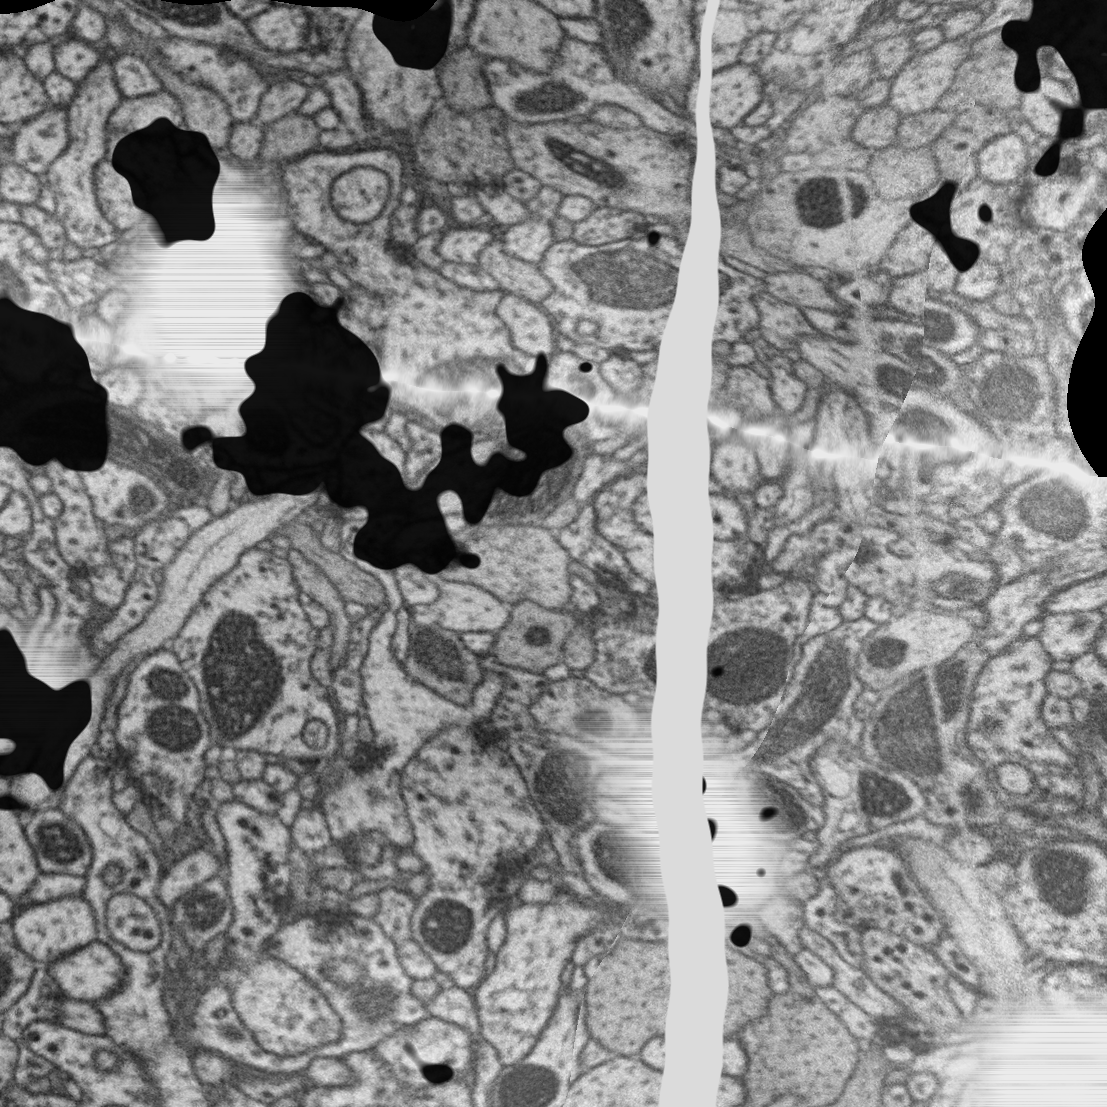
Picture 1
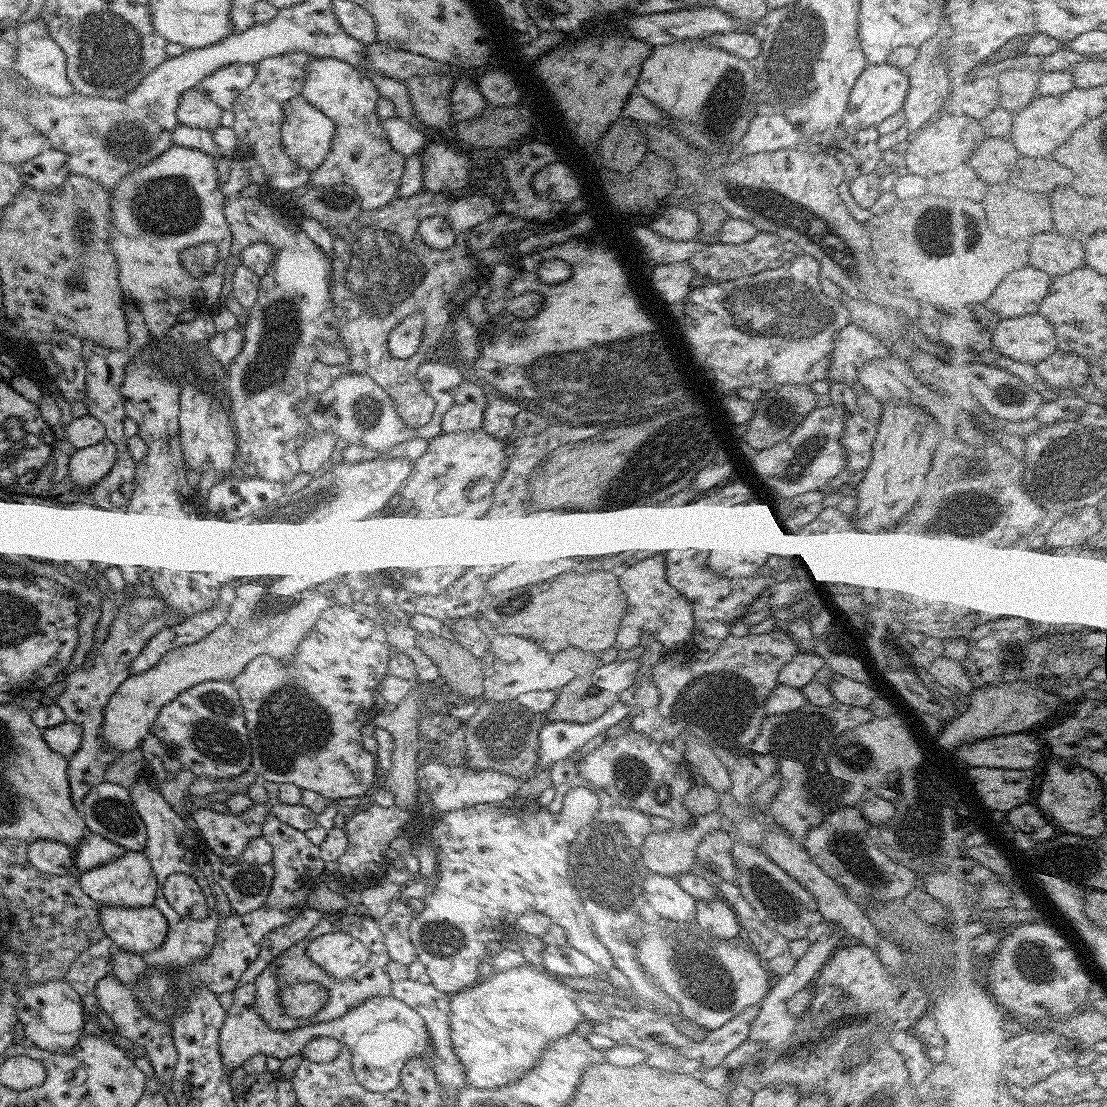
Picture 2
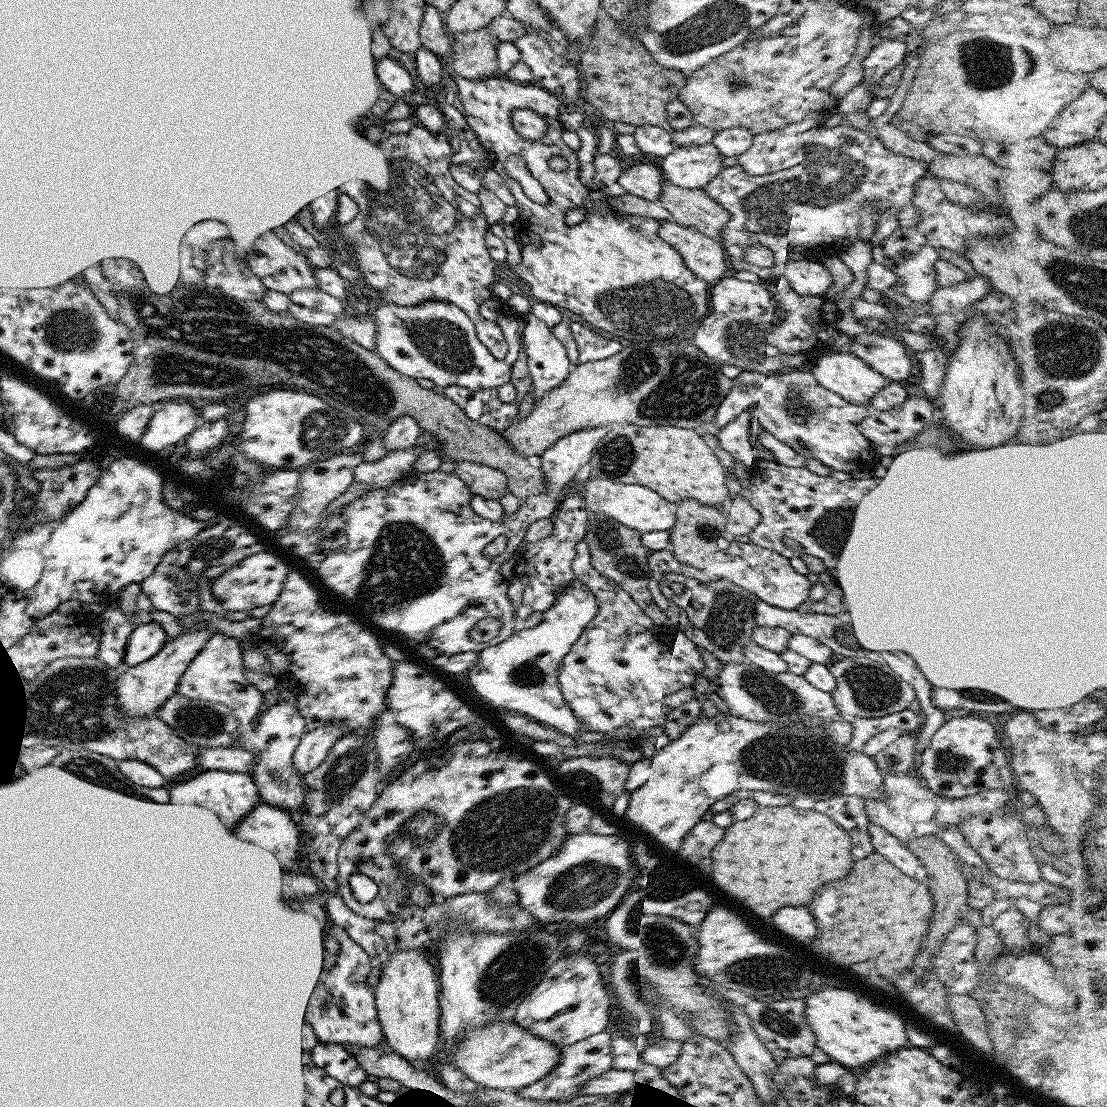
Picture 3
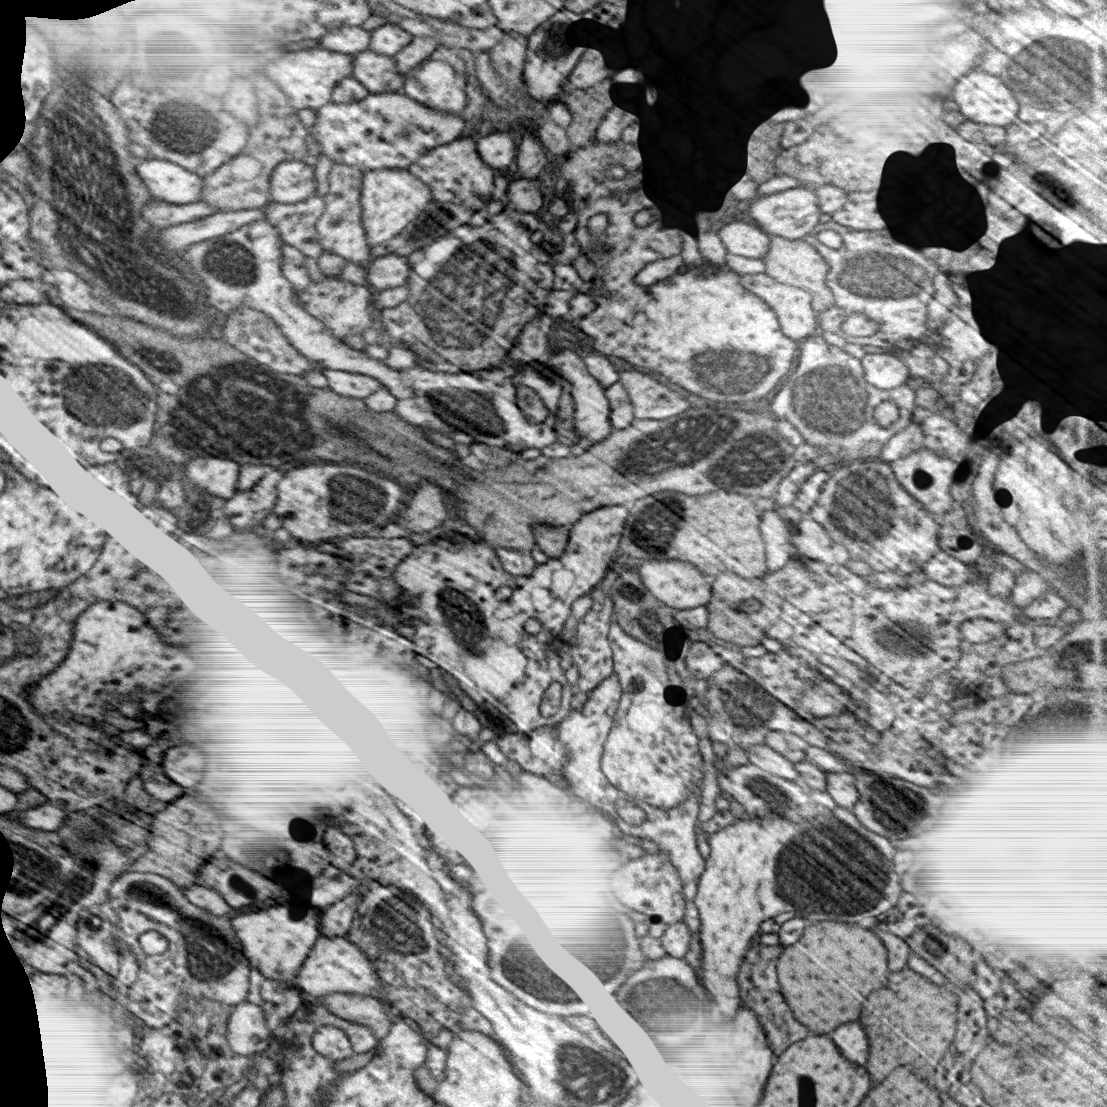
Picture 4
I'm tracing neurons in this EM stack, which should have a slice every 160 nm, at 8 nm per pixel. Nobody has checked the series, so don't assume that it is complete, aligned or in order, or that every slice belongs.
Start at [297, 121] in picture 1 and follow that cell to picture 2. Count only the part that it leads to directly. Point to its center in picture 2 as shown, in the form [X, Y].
[495, 127]

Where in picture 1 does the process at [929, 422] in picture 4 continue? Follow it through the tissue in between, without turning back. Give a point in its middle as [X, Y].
[773, 457]

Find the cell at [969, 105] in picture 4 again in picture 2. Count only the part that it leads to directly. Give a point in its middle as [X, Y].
[876, 94]

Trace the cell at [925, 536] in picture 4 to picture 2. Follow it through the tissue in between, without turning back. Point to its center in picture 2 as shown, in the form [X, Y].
[721, 599]

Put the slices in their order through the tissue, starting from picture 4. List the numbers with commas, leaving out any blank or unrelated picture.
4, 3, 1, 2

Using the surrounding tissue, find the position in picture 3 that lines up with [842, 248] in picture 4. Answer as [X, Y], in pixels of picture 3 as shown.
[746, 193]

